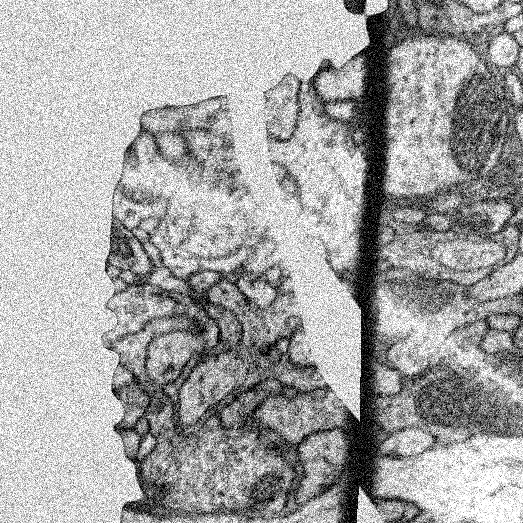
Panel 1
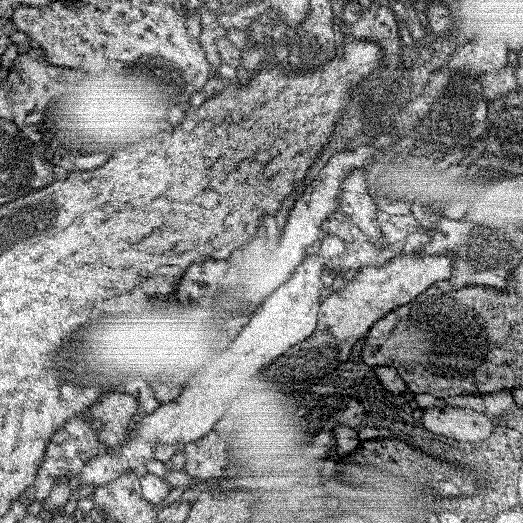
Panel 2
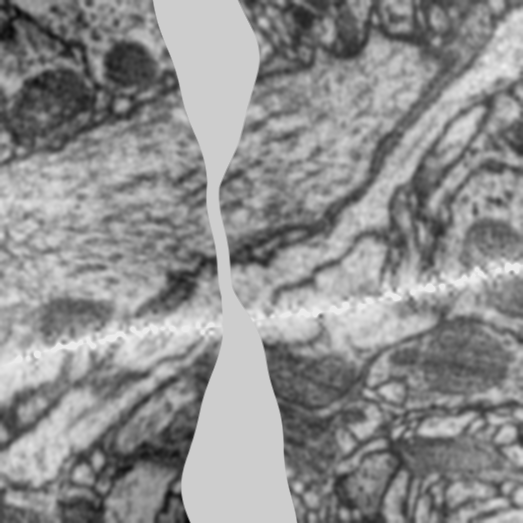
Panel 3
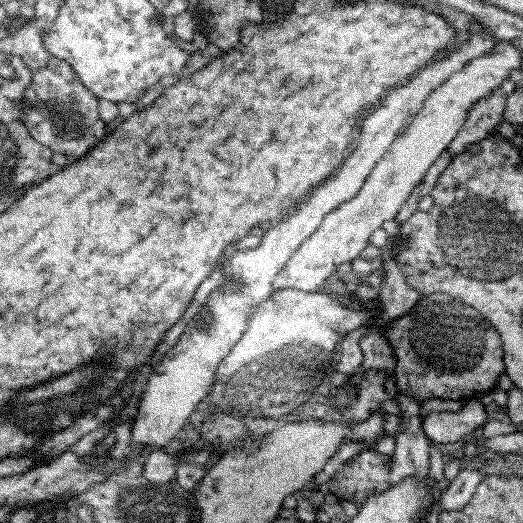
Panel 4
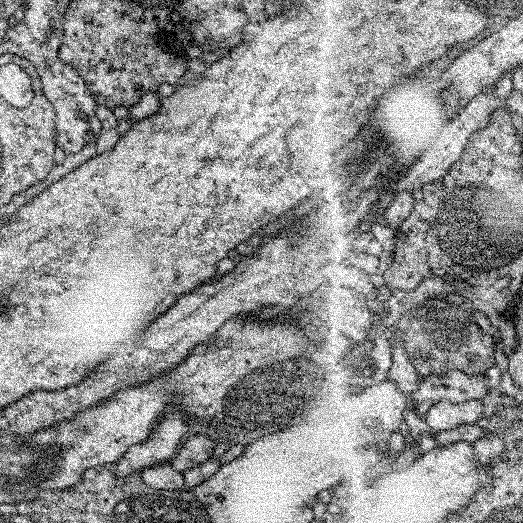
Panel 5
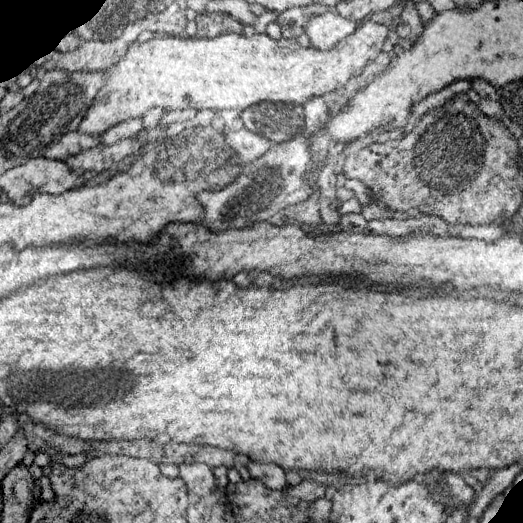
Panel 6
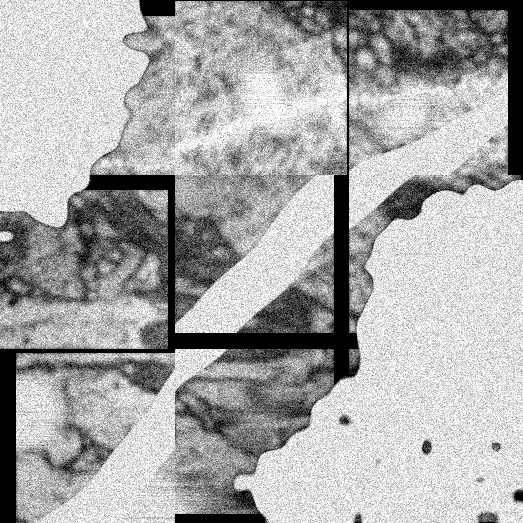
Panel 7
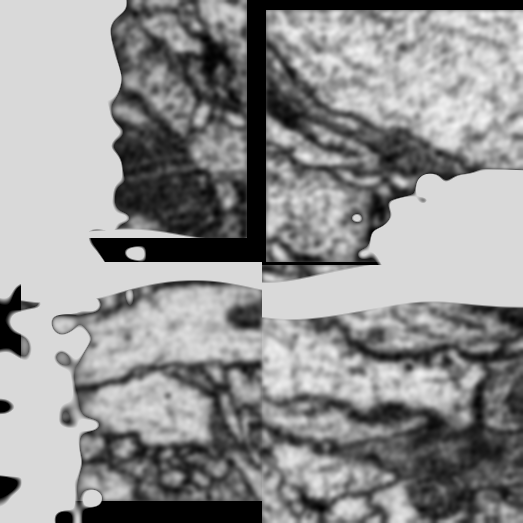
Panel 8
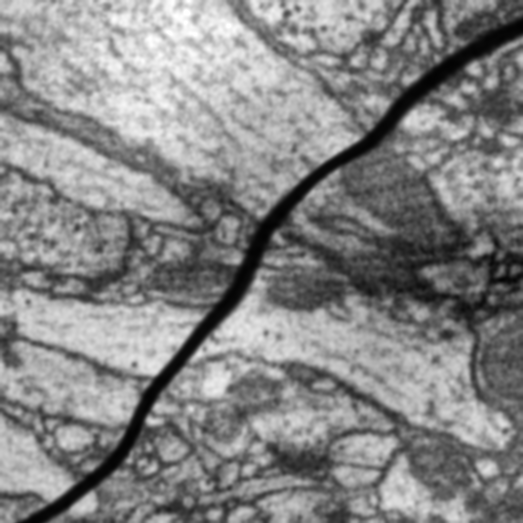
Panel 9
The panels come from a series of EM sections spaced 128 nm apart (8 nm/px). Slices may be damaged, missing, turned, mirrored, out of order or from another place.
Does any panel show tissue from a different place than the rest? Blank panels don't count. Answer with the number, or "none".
1

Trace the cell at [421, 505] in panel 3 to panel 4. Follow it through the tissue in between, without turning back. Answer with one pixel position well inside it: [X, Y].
[458, 495]

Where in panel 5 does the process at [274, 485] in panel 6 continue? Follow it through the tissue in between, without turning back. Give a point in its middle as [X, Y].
[150, 105]

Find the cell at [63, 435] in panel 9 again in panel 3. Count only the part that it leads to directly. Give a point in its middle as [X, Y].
[433, 427]

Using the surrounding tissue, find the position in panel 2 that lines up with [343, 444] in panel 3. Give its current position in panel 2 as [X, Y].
[337, 426]

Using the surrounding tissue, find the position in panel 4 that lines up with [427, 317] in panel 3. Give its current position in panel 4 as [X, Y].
[398, 291]

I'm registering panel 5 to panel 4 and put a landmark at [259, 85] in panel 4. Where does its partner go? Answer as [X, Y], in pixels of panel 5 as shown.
[260, 94]

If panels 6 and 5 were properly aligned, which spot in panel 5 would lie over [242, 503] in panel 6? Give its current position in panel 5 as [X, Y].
[108, 84]

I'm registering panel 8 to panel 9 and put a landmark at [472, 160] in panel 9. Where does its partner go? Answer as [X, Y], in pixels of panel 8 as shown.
[212, 122]

